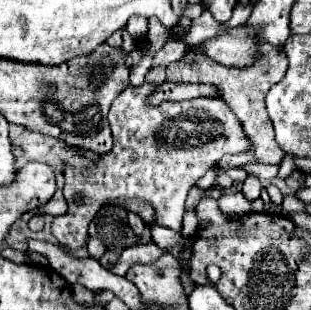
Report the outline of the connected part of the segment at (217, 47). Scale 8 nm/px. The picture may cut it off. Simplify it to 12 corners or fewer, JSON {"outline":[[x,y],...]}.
{"outline":[[244,25],[204,41],[208,57],[246,67],[258,41]]}

